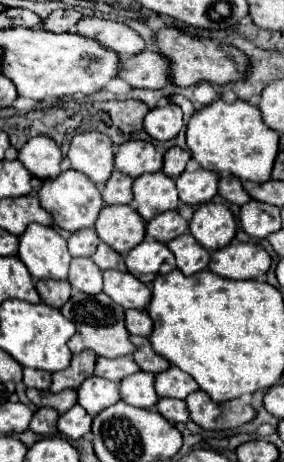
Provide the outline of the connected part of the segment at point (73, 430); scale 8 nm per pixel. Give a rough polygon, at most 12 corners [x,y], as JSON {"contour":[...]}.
{"contour":[[78,404],[60,414],[58,430],[70,440],[88,434],[92,416]]}

